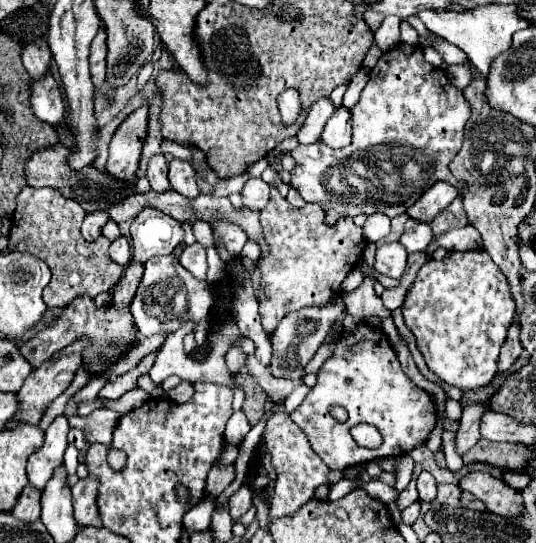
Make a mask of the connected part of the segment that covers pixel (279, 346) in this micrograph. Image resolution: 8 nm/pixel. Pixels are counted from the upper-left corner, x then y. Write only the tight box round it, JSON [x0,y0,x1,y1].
[270,298,346,380]

